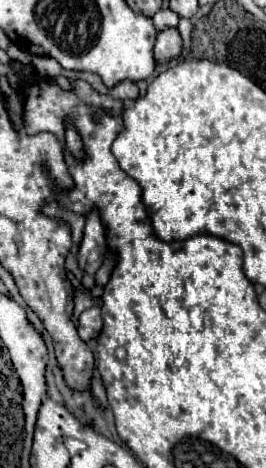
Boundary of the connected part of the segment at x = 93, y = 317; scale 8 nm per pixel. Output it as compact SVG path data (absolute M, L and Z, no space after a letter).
M98 307L86 309L80 315L80 323L78 323L78 333L84 341L90 341L94 337L98 337L102 331L102 313Z

